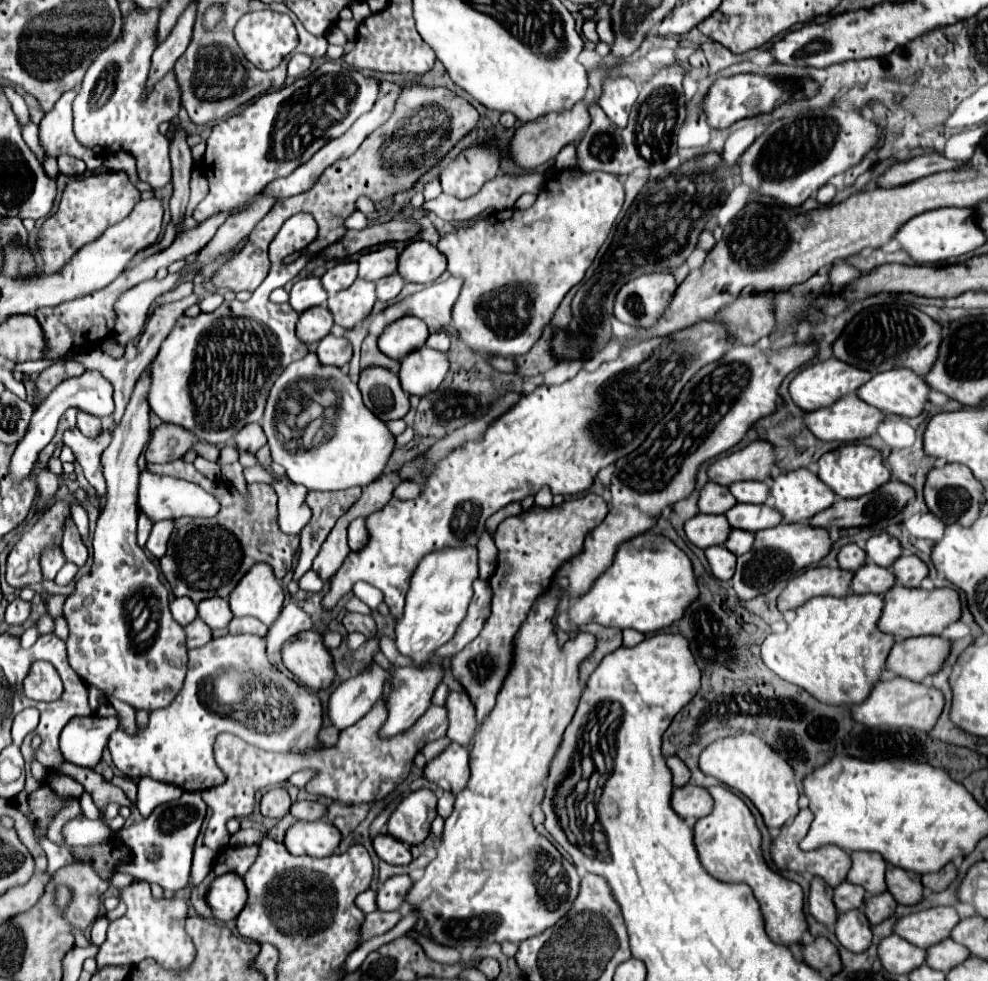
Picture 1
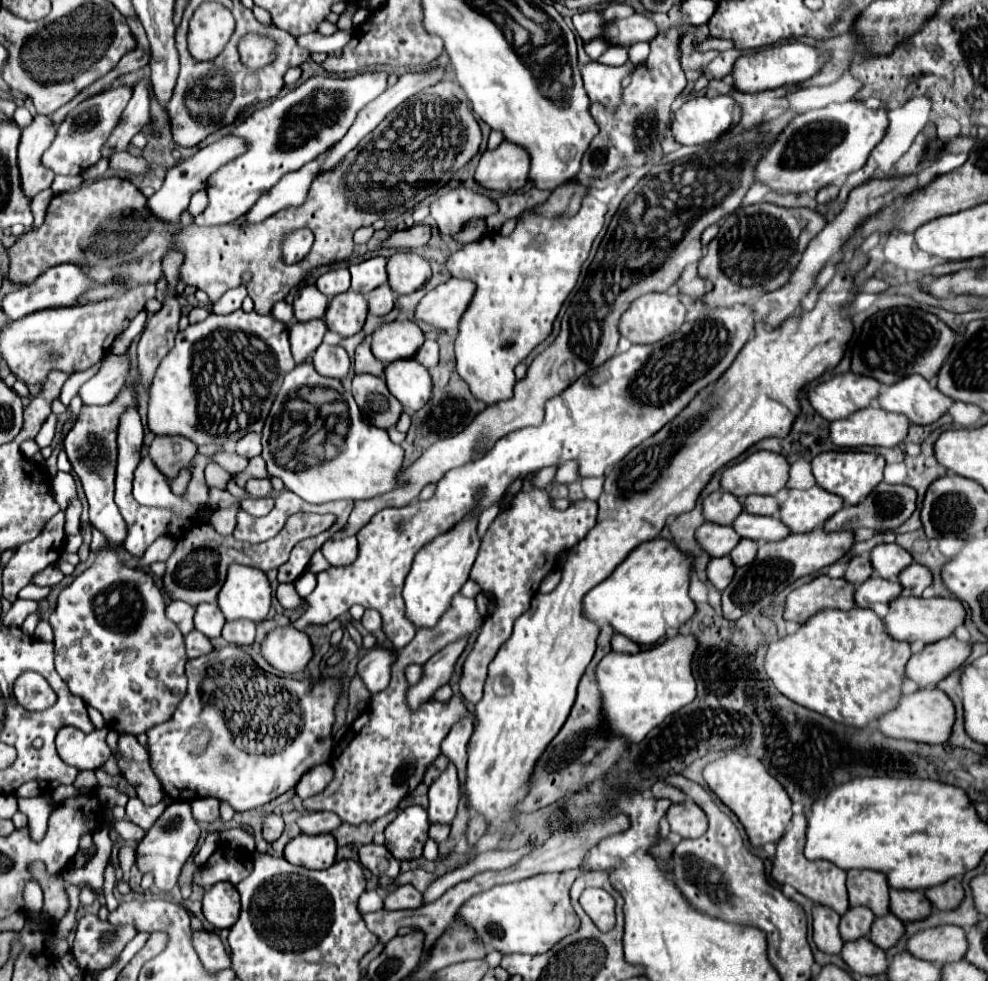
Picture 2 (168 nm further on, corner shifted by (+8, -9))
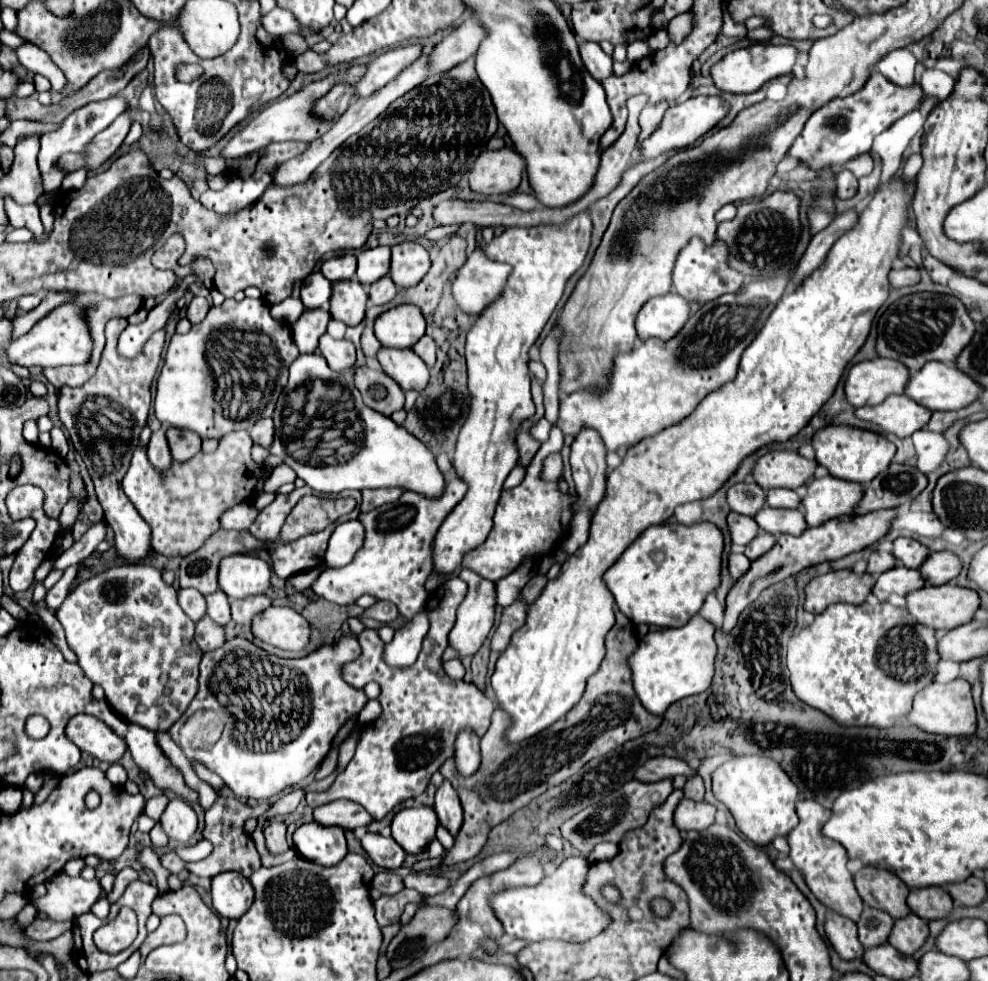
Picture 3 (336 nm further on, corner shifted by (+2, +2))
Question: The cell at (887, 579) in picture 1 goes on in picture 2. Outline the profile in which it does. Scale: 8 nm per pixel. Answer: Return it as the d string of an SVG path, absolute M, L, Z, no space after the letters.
M870 576L864 584L856 588L856 606L870 608L876 602L890 604L902 594L902 584L898 580L884 580L880 576Z

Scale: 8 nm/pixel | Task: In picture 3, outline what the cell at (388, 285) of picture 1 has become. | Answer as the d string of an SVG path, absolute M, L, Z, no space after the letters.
M388 275L370 285L370 301L374 305L390 303L394 297L396 297L396 285L394 285L394 281Z

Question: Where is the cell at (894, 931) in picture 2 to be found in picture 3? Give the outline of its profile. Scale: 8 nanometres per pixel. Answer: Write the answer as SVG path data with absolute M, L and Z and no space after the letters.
M910 913L910 915L894 921L888 943L892 947L900 949L902 953L912 955L916 949L920 949L920 945L924 943L926 937L928 937L928 921Z

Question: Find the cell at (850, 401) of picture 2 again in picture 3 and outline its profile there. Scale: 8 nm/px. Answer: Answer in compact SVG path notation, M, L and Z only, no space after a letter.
M870 359L856 363L844 381L844 393L850 405L878 405L892 393L902 393L908 381L908 369L900 361Z

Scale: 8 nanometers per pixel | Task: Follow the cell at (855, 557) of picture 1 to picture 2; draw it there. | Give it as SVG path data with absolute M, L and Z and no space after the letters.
M856 556L856 558L850 560L844 578L848 582L852 582L852 584L858 586L858 584L862 584L862 580L868 580L872 574L874 574L874 568L872 568L870 560L868 558L862 558L862 556Z

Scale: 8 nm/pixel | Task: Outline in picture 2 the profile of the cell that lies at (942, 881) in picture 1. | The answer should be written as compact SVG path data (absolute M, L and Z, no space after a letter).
M952 878L942 886L926 890L926 896L934 904L934 908L938 908L938 910L954 910L964 900L964 888L962 888L960 880Z

